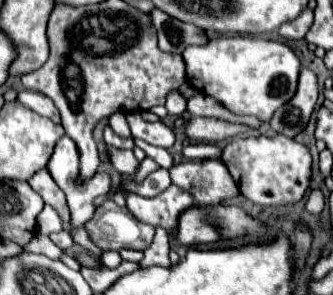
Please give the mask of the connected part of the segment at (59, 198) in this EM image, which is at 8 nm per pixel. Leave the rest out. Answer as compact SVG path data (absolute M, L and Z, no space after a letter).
M42 168L34 174L34 178L30 178L28 182L42 198L46 204L54 206L60 214L62 214L62 220L64 220L64 228L70 228L68 222L70 222L70 212L68 212L68 206L66 206L66 196L64 192L60 190L60 186L54 182L54 178L51 177L47 168Z

